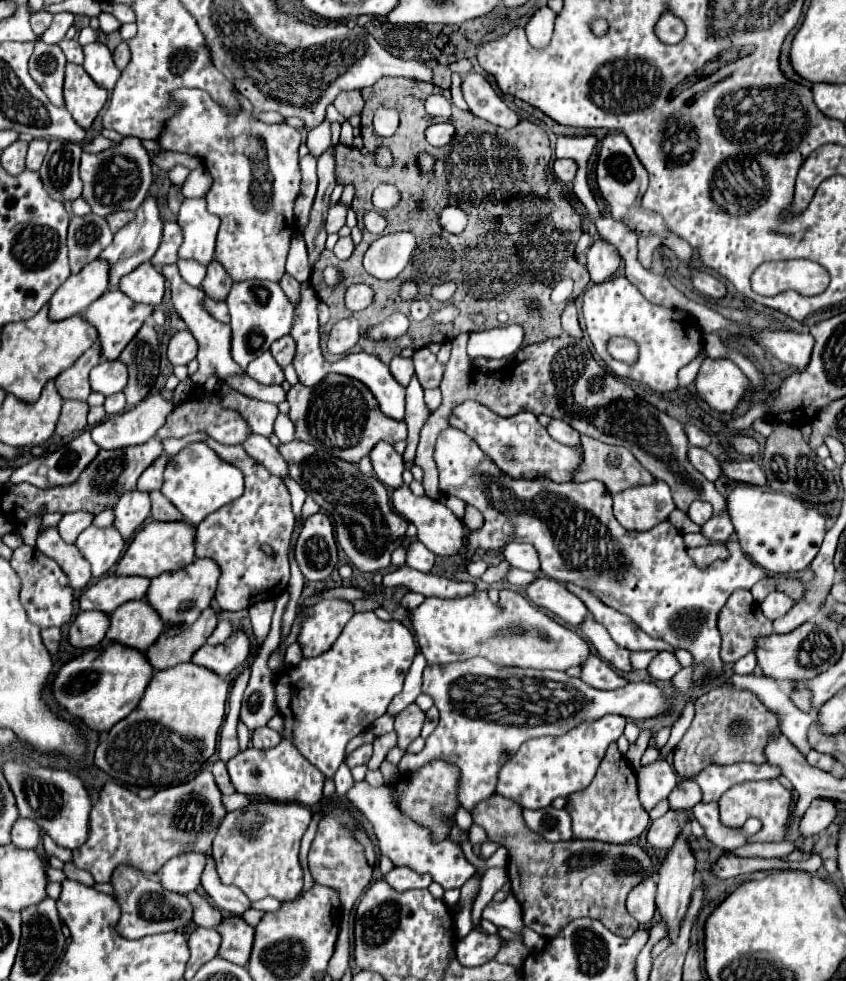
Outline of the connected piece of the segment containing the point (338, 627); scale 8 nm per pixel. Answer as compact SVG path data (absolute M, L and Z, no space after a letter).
M331 598L331 600L319 600L313 606L299 606L299 616L301 616L301 630L297 636L297 644L301 646L301 654L303 658L313 658L319 656L323 652L327 652L333 642L339 638L339 634L343 632L345 624L351 620L353 616L353 604L343 600L343 598Z

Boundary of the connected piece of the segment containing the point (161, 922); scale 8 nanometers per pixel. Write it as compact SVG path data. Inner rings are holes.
M119 866L113 874L113 886L115 886L115 898L121 904L121 920L117 924L117 930L125 938L143 938L157 932L173 932L173 930L185 930L193 922L193 906L183 894L175 894L171 890L165 890L159 880L141 876L139 870L131 866Z

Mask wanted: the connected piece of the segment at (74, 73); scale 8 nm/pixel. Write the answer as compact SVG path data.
M67 64L67 72L65 72L65 106L67 106L67 110L71 112L71 116L75 118L75 122L81 128L89 128L93 124L95 116L105 106L107 96L109 94L101 86L97 86L87 72L79 72L77 64Z

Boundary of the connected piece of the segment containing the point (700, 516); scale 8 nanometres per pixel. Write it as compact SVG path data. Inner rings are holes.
M697 500L697 502L693 502L691 506L689 506L689 518L695 522L695 524L699 524L699 526L703 526L709 518L711 518L711 514L713 514L713 506L709 504L709 502L701 502L701 500Z

